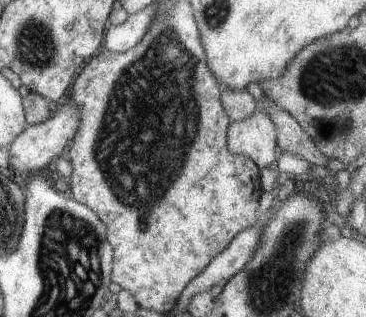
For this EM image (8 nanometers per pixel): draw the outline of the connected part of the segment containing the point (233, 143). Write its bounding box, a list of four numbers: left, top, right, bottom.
[225,109,274,169]

